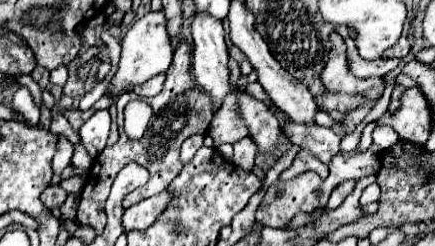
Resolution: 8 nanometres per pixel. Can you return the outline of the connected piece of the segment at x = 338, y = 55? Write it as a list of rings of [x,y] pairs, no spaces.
[[[333,32],[329,37],[332,49],[329,51],[327,64],[321,72],[321,82],[327,92],[347,92],[347,94],[367,94],[371,92],[371,98],[379,98],[383,94],[383,80],[381,78],[371,78],[371,80],[359,80],[347,70],[346,45],[343,38]]]

